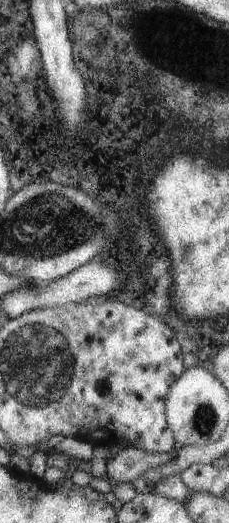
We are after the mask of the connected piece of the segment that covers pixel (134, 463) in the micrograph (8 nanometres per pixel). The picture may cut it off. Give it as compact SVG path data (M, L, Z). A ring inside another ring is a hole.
M177 445L166 453L150 453L131 446L120 450L112 460L108 460L106 466L106 477L110 481L132 483L142 472L167 464L175 459Z

